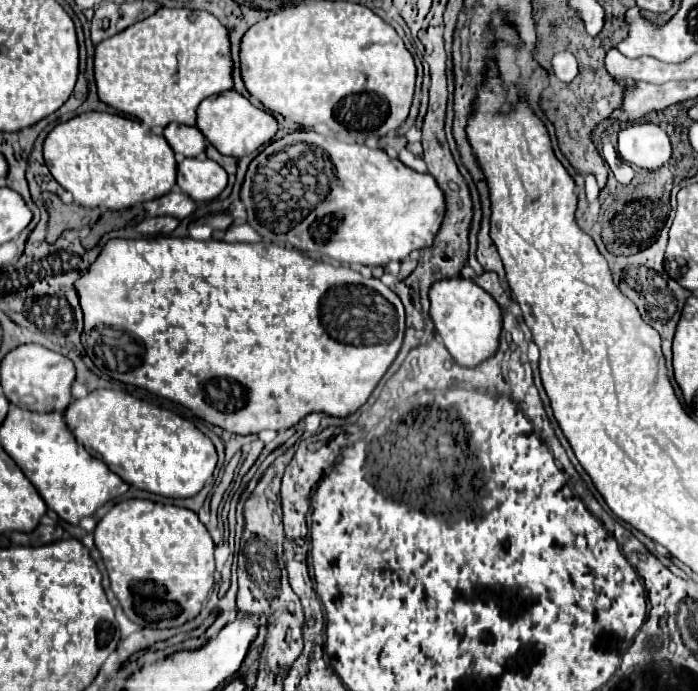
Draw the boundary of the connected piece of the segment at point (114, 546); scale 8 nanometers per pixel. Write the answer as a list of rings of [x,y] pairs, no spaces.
[[[127,499],[117,503],[95,527],[95,547],[101,553],[123,613],[149,629],[181,627],[195,619],[213,587],[213,541],[205,525],[189,509]]]

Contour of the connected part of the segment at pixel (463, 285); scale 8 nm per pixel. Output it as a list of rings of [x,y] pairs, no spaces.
[[[453,277],[433,283],[429,289],[429,301],[429,315],[433,319],[435,331],[459,365],[477,367],[497,351],[499,333],[503,325],[501,309],[497,307],[493,297],[485,293],[479,285],[475,285],[471,279]]]

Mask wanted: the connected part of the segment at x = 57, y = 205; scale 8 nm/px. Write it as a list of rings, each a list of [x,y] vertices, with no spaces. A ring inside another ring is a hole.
[[[45,195],[45,207],[49,213],[49,227],[45,241],[53,243],[65,229],[81,229],[83,227],[83,209],[77,205],[65,205],[57,195]]]

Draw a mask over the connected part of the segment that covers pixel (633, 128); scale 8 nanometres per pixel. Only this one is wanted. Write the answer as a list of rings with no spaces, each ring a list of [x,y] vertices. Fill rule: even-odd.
[[[633,123],[619,133],[617,153],[621,161],[653,171],[671,159],[671,141],[655,123]]]

